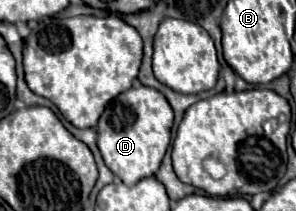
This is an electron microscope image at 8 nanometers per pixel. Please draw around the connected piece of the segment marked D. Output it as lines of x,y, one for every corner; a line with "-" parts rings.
138,85
120,93
110,105
106,105
98,119
98,149
106,167
122,179
124,185
134,185
144,177
152,177
170,145
170,129
174,113
170,103
156,89

